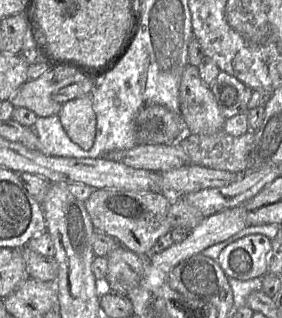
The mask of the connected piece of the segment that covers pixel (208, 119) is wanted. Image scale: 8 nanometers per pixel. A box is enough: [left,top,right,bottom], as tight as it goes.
[179,64,225,134]

